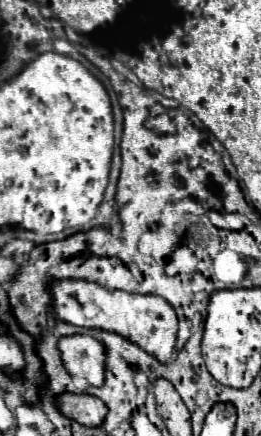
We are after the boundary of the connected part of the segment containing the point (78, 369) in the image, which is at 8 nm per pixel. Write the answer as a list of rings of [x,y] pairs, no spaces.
[[[92,335],[60,339],[62,361],[72,377],[84,377],[90,385],[102,387],[106,373],[106,347]]]

